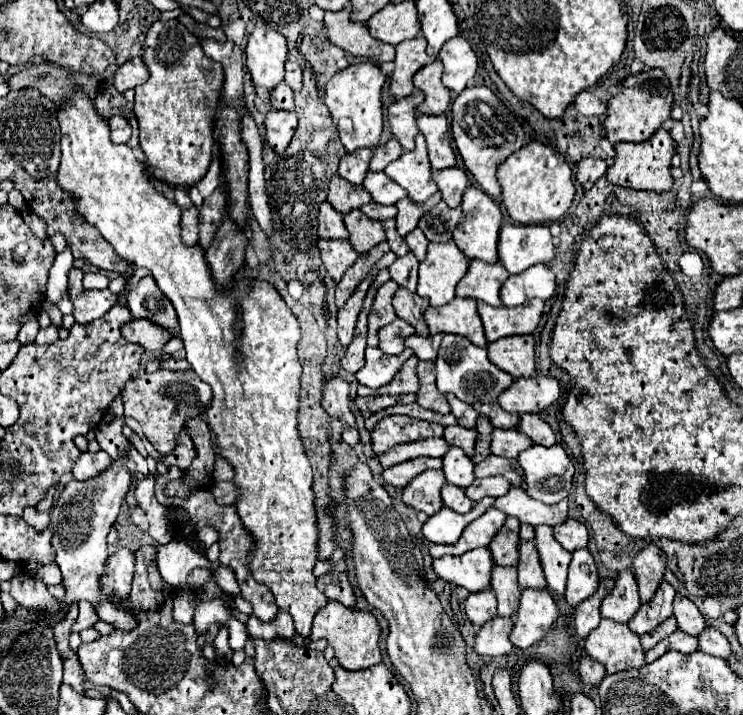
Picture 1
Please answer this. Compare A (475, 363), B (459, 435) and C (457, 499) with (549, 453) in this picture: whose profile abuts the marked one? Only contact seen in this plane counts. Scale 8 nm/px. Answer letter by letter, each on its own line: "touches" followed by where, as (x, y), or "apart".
A: apart
B: apart
C: apart

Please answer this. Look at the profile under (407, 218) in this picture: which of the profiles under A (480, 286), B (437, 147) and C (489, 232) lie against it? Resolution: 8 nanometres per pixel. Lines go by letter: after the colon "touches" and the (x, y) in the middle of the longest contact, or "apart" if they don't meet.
A: apart
B: apart
C: apart

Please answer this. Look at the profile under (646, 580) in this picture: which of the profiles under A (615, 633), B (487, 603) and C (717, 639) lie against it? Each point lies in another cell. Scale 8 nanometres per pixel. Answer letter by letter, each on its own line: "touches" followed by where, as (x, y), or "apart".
A: apart
B: apart
C: apart

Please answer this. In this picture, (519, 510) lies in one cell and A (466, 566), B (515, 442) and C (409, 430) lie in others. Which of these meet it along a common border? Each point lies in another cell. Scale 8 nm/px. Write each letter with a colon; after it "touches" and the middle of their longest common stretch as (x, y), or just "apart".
A: apart
B: apart
C: apart

